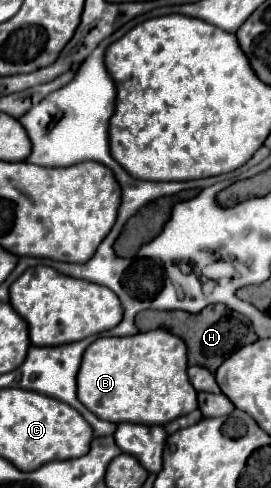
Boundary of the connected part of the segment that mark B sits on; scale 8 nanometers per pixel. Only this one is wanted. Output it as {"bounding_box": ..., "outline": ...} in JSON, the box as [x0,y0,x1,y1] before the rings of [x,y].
{"bounding_box":[77,330,197,424],"outline":[[[167,330],[135,336],[97,338],[83,354],[77,396],[97,418],[119,424],[167,424],[197,408],[197,392],[187,376],[185,342]]]}

